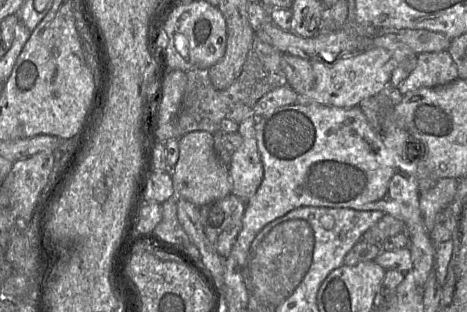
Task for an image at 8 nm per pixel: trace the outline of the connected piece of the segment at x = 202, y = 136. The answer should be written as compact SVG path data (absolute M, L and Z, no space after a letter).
M192 131L178 139L179 157L171 169L177 198L184 198L197 207L224 198L232 193L229 167L217 155L214 136L207 131Z

